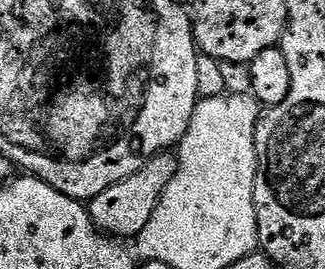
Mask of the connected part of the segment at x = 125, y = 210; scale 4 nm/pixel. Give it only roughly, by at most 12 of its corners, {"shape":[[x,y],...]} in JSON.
{"shape":[[175,153],[91,198],[92,219],[117,240],[150,224]]}

